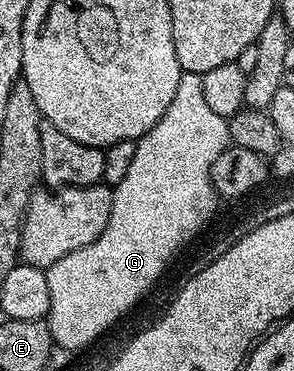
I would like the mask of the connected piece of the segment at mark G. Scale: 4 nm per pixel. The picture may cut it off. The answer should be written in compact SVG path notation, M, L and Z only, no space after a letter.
M183 72L180 86L176 86L176 95L168 110L164 110L160 122L136 141L128 174L113 185L111 217L104 232L91 245L72 250L45 269L50 295L50 336L59 349L81 353L99 337L105 337L111 331L109 328L129 308L136 307L138 299L161 278L170 259L213 218L220 197L210 178L212 166L232 143L228 120L204 102L202 75L200 72Z

